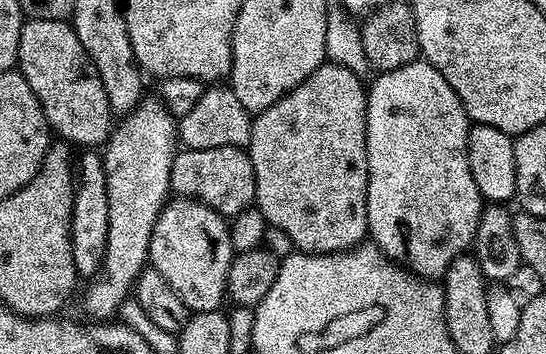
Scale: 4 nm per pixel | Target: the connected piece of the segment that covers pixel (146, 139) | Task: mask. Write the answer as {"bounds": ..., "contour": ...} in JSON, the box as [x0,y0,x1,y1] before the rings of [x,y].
{"bounds":[83,97,179,320],"contour":[[[144,97],[120,122],[123,123],[112,129],[102,151],[109,192],[109,236],[103,265],[83,294],[83,310],[87,313],[84,315],[91,320],[114,319],[148,265],[153,224],[157,224],[157,216],[169,201],[173,160],[179,142],[177,119],[158,97]]]}

